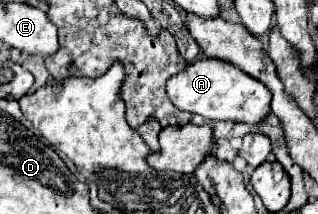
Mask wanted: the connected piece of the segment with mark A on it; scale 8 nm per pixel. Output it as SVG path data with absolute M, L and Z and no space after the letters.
M197 59L189 63L181 73L167 81L167 95L171 103L187 113L199 113L211 121L235 121L247 125L261 125L271 113L269 89L221 59Z

